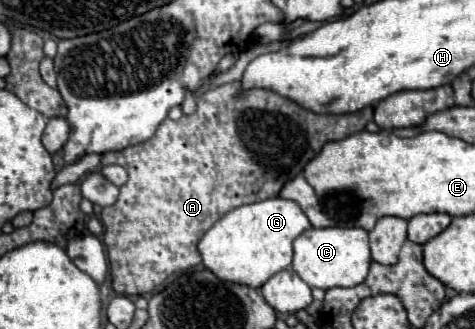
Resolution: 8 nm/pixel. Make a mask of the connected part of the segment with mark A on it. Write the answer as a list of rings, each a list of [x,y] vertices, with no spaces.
[[[230,82],[230,84],[222,84],[222,86],[216,86],[216,88],[210,88],[206,90],[202,96],[196,98],[196,112],[190,114],[190,116],[182,116],[180,120],[164,120],[164,124],[160,124],[160,128],[156,130],[156,136],[152,136],[152,140],[144,142],[144,144],[136,144],[132,148],[124,148],[120,152],[106,152],[102,154],[102,166],[108,166],[108,164],[120,164],[126,168],[128,172],[128,182],[120,188],[120,196],[116,200],[116,204],[108,206],[108,208],[102,208],[102,226],[104,226],[104,246],[106,246],[106,252],[108,252],[108,262],[110,262],[110,276],[112,276],[112,288],[116,294],[122,294],[122,296],[142,296],[142,294],[150,294],[154,292],[156,286],[160,286],[168,276],[172,276],[174,272],[178,270],[188,270],[196,264],[200,264],[200,254],[198,254],[198,240],[204,236],[204,232],[216,224],[224,214],[228,214],[230,210],[234,210],[236,206],[242,206],[242,204],[254,204],[254,202],[260,202],[260,200],[268,200],[272,196],[276,196],[282,188],[284,182],[292,180],[296,174],[302,172],[302,168],[308,164],[308,160],[312,160],[326,142],[332,142],[332,140],[342,140],[344,136],[350,136],[350,134],[356,134],[356,132],[362,132],[366,122],[372,120],[372,108],[364,108],[360,112],[354,112],[354,114],[340,114],[340,116],[326,116],[326,114],[314,114],[310,110],[304,110],[302,106],[278,96],[276,92],[272,90],[260,90],[260,88],[254,88],[254,90],[248,90],[248,92],[242,92],[240,90],[240,82]]]

